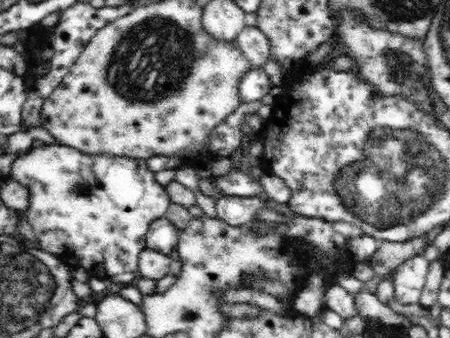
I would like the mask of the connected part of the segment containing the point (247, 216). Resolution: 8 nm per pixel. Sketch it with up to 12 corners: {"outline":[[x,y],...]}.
{"outline":[[218,196],[216,215],[228,224],[251,223],[266,207],[256,196]]}

